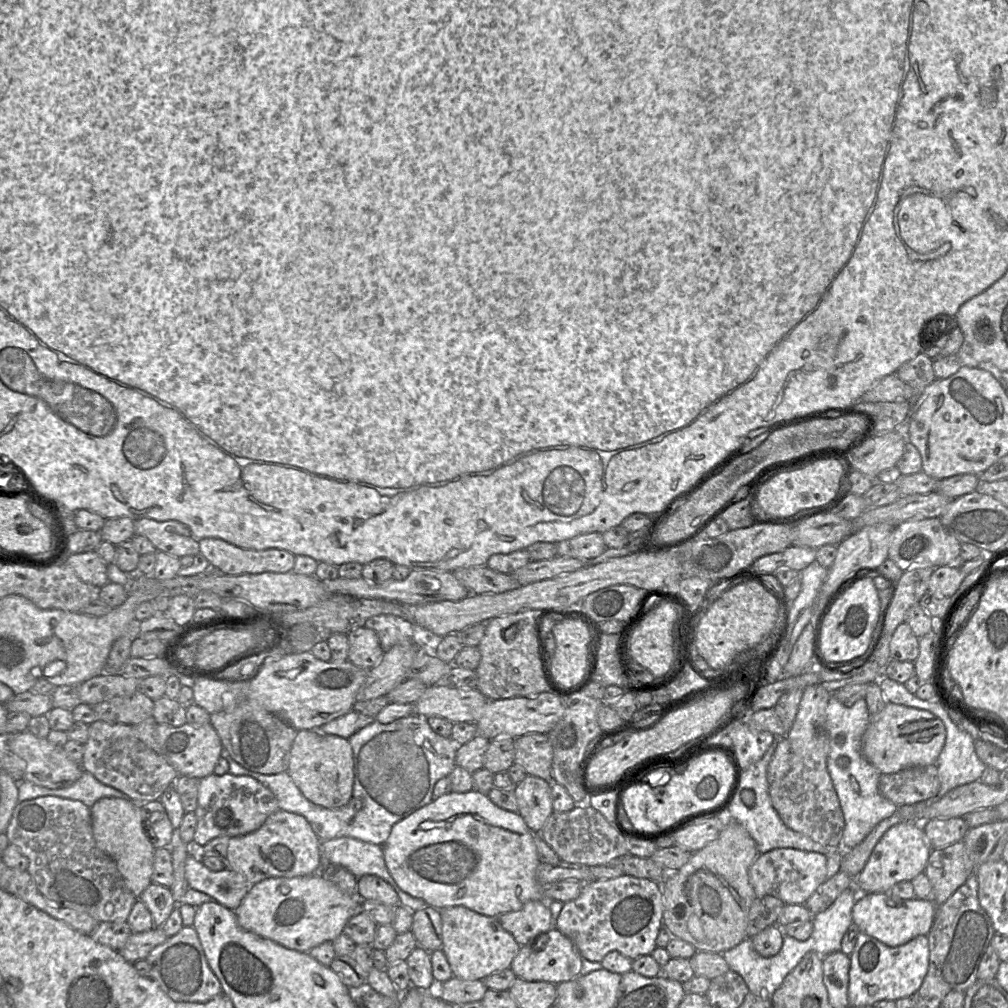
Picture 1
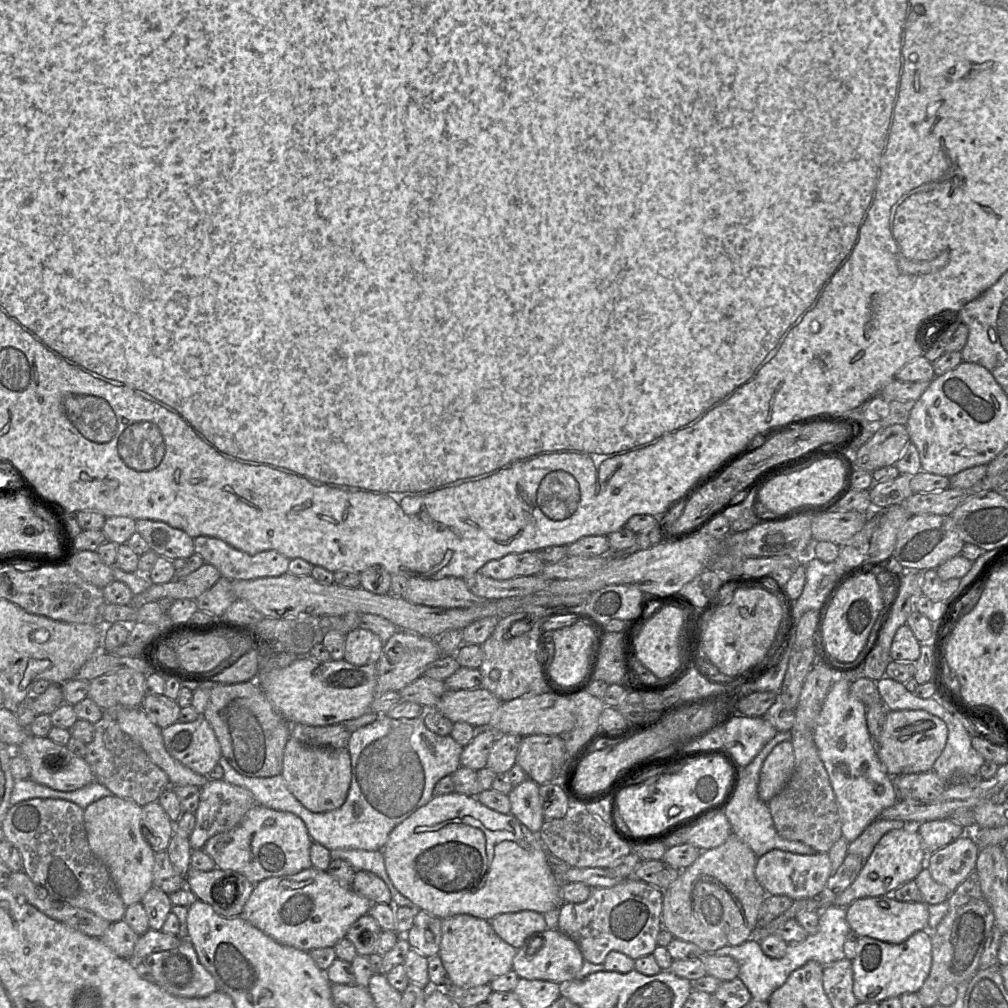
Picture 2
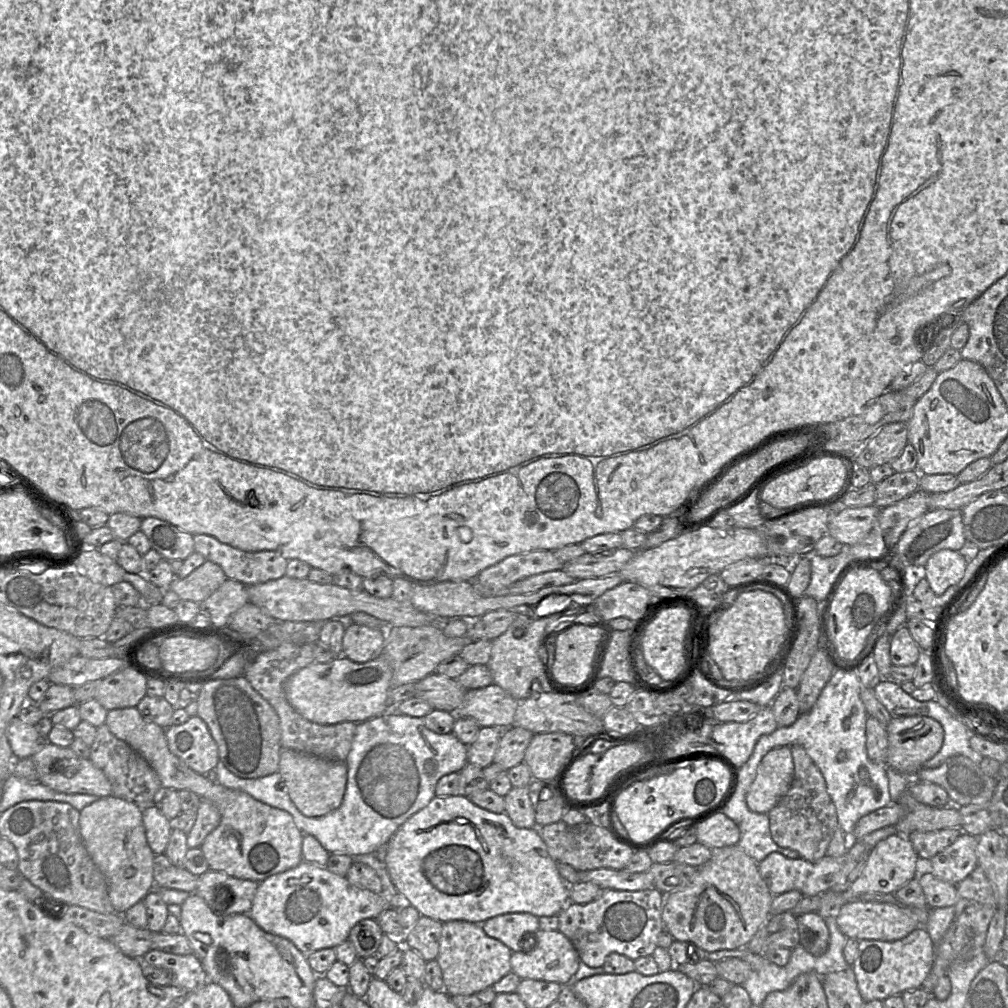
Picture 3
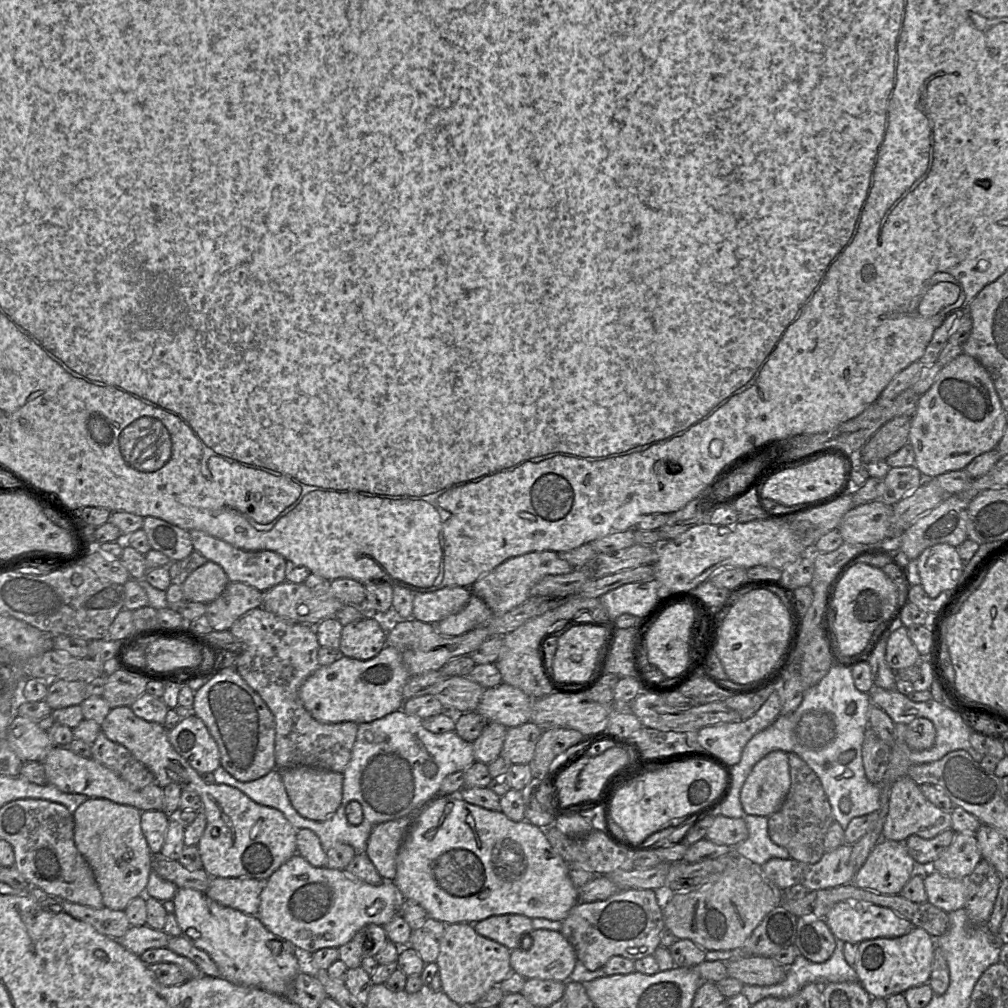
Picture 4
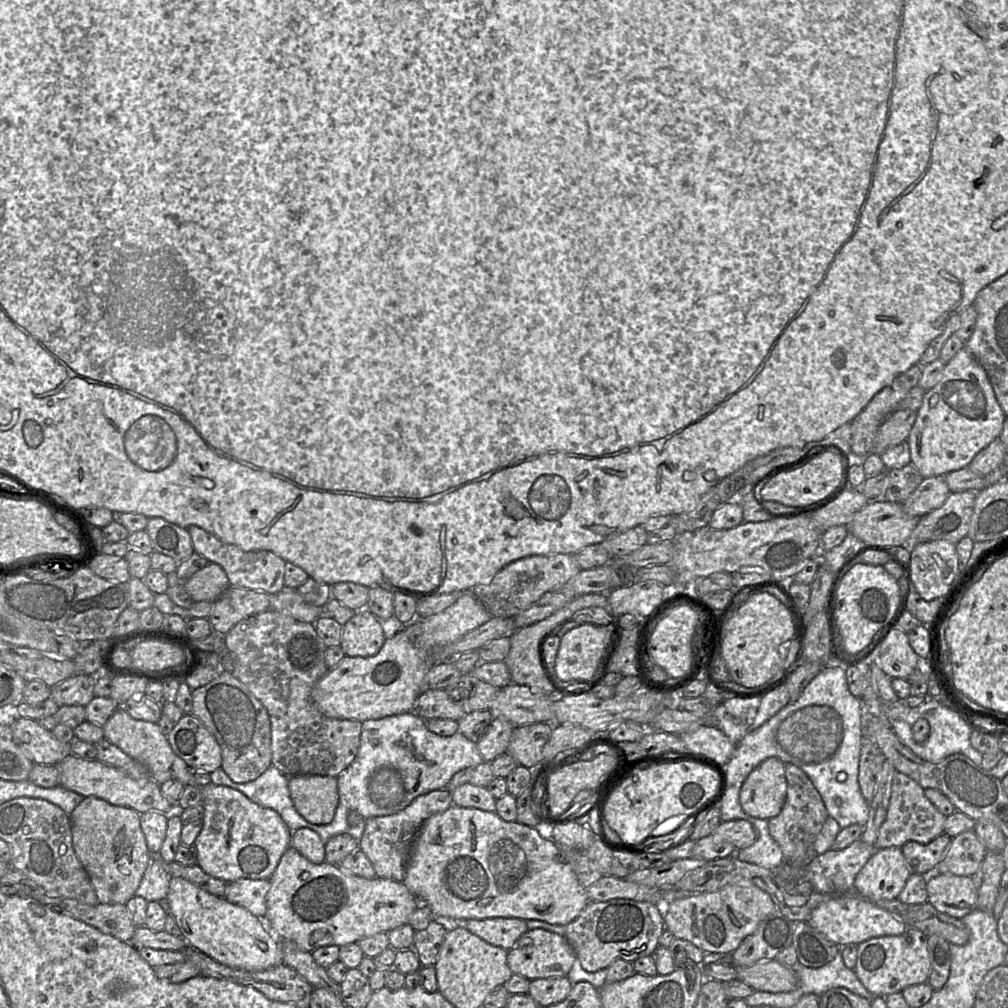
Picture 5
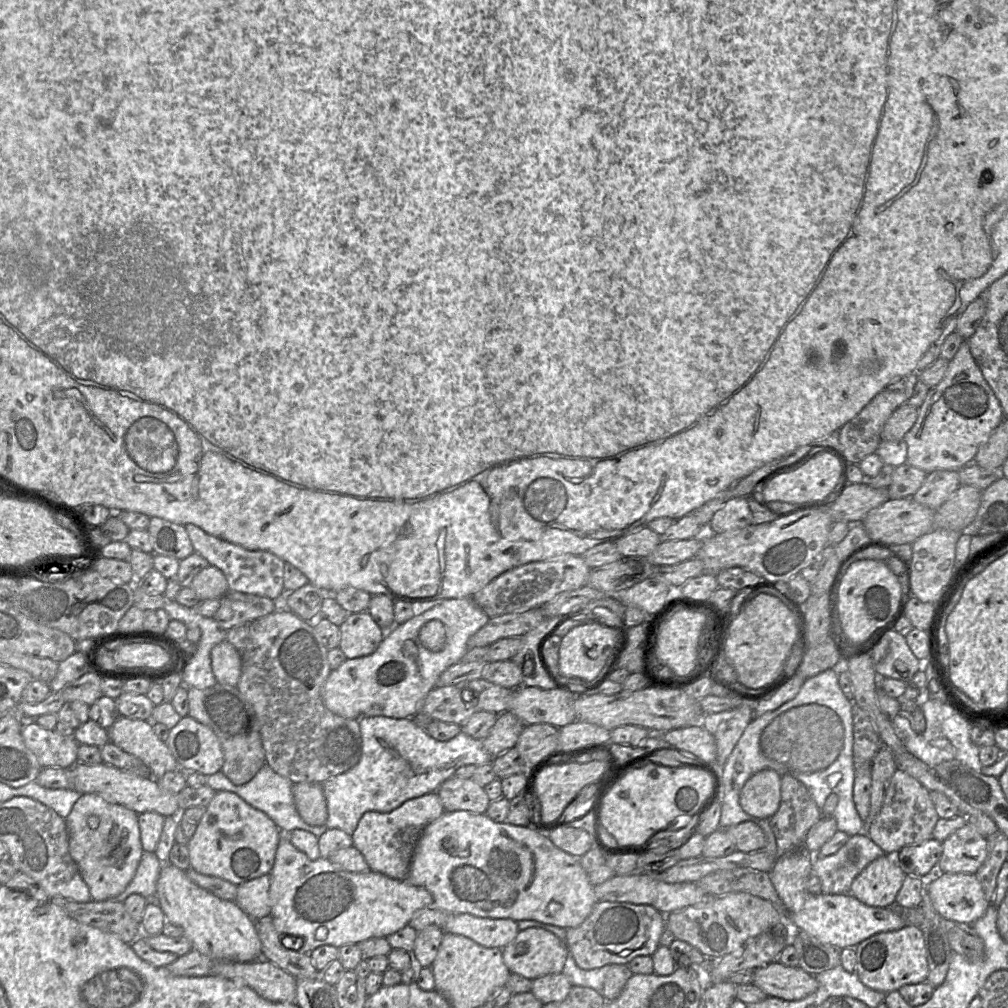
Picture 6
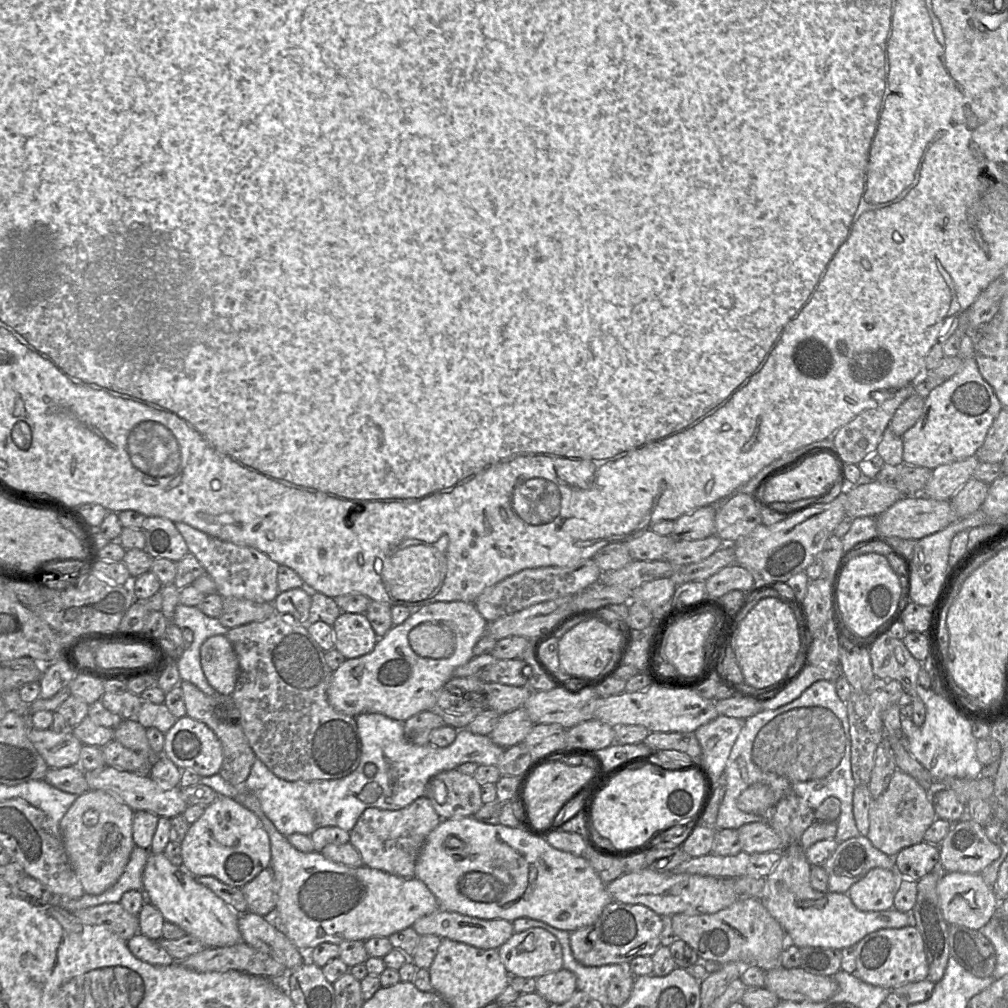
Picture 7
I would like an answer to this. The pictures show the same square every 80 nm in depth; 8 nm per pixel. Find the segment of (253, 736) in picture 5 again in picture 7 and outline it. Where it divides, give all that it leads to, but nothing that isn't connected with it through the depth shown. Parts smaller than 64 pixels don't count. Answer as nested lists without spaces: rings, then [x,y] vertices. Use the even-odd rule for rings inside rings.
[[[182,680],[180,682],[180,687],[183,690],[186,711],[189,717],[194,718],[198,721],[205,723],[212,731],[217,735],[221,741],[223,748],[223,762],[219,774],[230,784],[240,785],[244,783],[249,776],[251,767],[256,760],[256,755],[251,748],[246,735],[242,729],[241,724],[241,714],[237,708],[231,695],[214,694],[208,695],[201,691],[197,686],[191,682]]]

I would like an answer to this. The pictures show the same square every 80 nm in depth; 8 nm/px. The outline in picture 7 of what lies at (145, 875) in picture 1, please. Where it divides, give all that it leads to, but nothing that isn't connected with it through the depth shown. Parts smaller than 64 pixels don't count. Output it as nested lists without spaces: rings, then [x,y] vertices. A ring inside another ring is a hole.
[[[104,790],[78,795],[59,822],[64,847],[85,893],[99,895],[112,887],[125,871],[136,846],[132,836],[134,810]]]

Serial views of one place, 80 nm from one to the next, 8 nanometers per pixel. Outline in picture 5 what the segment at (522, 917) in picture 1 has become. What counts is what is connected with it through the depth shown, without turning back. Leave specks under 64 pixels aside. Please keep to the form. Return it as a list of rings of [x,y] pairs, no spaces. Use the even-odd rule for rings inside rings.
[[[519,918],[469,919],[462,924],[479,938],[505,950],[513,948],[521,935],[529,930],[526,921]]]

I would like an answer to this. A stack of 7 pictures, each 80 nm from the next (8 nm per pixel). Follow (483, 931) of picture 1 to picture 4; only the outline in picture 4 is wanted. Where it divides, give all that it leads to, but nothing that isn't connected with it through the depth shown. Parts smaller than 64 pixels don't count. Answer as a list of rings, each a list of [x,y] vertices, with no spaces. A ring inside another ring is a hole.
[[[446,924],[435,961],[439,968],[441,990],[462,1007],[471,1007],[512,973],[510,952],[504,945],[479,935],[473,924]]]

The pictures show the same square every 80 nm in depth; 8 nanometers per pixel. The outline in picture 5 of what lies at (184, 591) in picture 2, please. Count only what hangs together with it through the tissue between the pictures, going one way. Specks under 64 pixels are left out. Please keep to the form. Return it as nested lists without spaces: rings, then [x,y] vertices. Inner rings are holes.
[[[213,562],[196,571],[184,584],[184,588],[194,602],[214,602],[229,587],[230,583],[225,571]]]

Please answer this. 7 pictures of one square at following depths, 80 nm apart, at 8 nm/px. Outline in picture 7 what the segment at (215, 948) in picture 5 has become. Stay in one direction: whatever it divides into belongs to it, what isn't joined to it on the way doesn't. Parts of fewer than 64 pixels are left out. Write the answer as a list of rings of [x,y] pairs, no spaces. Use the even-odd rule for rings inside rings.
[[[150,853],[143,872],[143,892],[147,901],[152,903],[168,922],[177,924],[188,935],[196,937],[205,948],[233,946],[243,942],[239,930],[239,914],[228,906],[211,889],[199,883],[196,877],[186,871],[183,866],[172,864],[163,853]]]

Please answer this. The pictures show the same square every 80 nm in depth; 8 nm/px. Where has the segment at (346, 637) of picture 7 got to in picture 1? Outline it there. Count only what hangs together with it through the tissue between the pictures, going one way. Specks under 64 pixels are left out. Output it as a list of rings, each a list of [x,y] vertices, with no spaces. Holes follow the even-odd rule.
[[[365,626],[347,634],[349,651],[348,661],[357,667],[370,670],[384,655],[377,633]]]

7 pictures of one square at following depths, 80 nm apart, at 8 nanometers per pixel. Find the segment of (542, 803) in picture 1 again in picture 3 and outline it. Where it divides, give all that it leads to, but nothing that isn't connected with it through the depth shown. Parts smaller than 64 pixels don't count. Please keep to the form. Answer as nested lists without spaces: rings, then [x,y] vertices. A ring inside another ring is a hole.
[[[528,786],[513,787],[504,796],[505,813],[519,828],[537,828]]]

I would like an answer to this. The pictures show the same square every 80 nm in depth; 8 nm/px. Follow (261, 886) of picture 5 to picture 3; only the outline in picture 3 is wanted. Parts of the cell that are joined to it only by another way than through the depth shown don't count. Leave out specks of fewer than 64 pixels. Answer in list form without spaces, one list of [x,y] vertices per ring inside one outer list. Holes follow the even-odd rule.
[[[211,869],[198,877],[194,893],[202,897],[214,912],[220,915],[248,914],[259,882]]]

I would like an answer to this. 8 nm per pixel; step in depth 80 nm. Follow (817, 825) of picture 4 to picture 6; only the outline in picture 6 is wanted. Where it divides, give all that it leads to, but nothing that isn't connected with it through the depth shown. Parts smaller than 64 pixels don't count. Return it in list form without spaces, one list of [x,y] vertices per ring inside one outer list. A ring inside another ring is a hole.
[[[792,775],[781,776],[780,804],[769,818],[778,856],[804,848],[808,830],[822,817],[806,786]]]

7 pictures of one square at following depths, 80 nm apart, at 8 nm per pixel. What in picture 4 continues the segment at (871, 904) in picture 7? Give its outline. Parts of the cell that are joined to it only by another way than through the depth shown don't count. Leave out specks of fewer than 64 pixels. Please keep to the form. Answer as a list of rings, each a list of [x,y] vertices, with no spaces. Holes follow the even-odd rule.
[[[881,839],[852,881],[863,889],[881,894],[899,894],[916,872],[917,865],[904,842]]]

